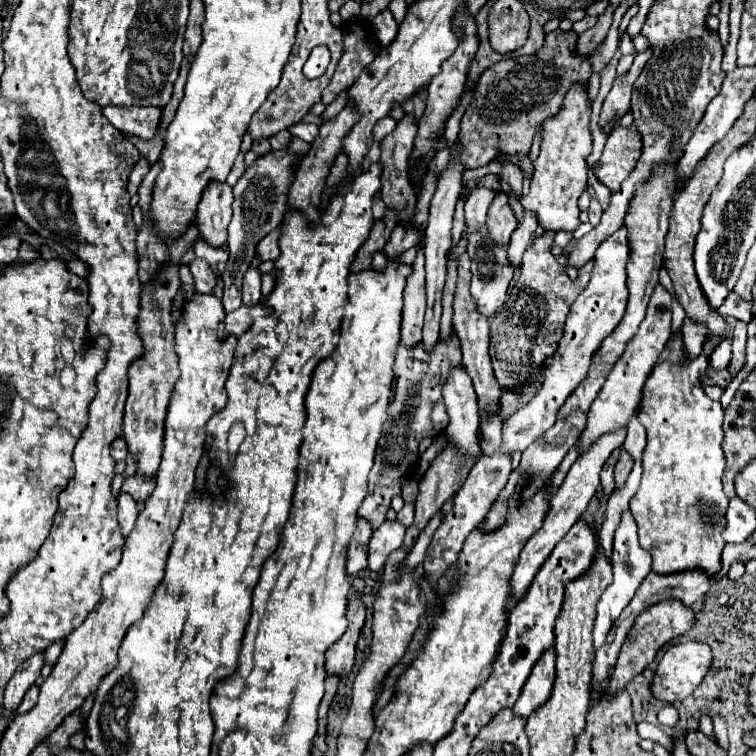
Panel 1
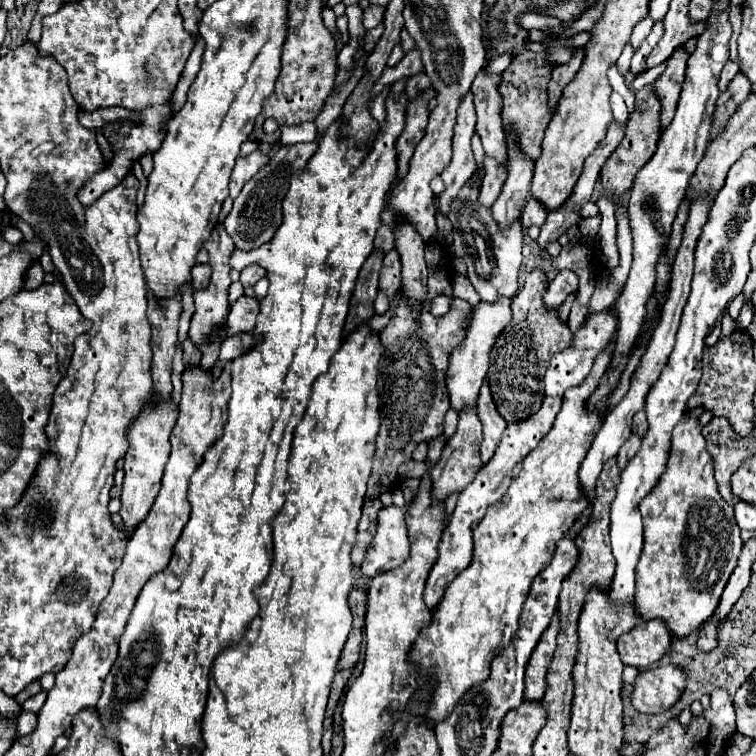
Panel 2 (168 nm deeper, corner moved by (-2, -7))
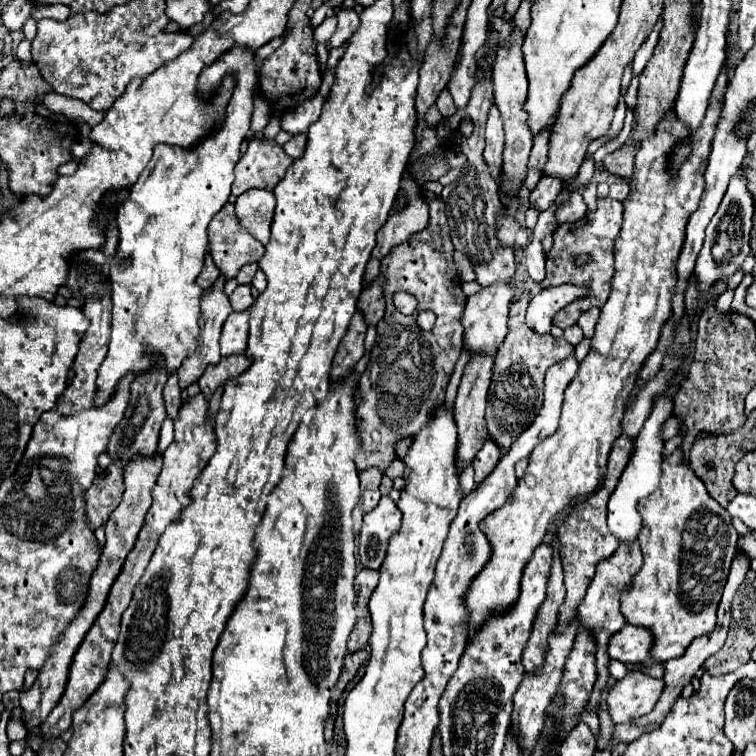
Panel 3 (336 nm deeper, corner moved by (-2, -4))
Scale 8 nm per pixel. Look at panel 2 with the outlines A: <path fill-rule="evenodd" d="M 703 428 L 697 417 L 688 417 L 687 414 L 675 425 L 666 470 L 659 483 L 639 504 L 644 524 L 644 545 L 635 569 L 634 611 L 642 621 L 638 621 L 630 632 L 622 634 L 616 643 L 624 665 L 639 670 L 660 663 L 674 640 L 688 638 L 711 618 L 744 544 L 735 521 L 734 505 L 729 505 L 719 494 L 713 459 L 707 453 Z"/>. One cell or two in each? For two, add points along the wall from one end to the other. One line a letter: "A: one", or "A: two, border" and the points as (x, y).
A: two, border (642, 621), (659, 618), (674, 639)

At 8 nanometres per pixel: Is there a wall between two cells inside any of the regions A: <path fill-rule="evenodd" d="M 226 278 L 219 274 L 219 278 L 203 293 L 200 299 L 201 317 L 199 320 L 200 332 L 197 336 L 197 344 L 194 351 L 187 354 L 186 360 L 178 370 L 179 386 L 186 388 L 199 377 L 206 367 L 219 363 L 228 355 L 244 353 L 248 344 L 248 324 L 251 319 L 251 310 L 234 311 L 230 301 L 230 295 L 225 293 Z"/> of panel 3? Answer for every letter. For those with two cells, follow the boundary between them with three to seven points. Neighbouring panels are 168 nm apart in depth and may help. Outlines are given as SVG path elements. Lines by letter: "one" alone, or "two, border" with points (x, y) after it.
A: two, border (233, 309), (226, 317), (220, 331), (219, 351), (222, 357)

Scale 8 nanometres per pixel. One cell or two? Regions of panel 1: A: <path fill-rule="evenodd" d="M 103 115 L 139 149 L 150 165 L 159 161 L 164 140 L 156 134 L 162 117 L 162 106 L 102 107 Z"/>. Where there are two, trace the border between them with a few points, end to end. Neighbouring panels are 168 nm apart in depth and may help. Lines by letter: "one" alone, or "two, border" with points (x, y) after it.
A: two, border (126, 134), (128, 133), (145, 141), (156, 134)

